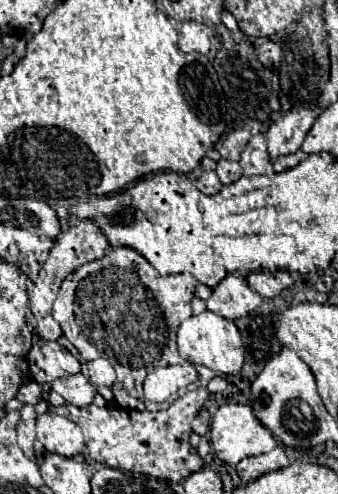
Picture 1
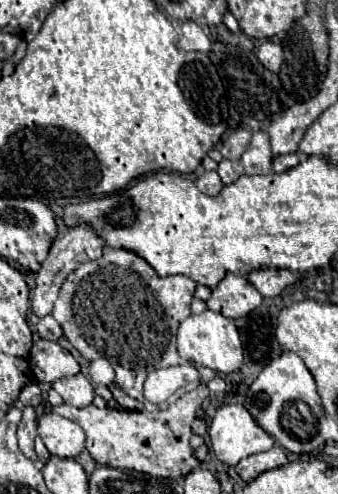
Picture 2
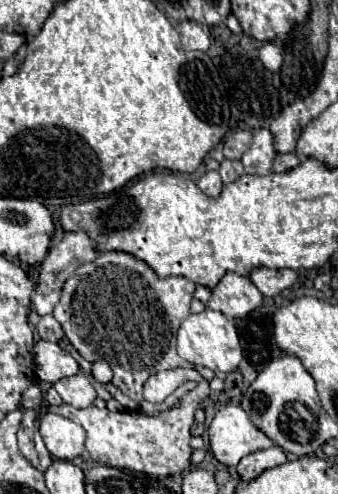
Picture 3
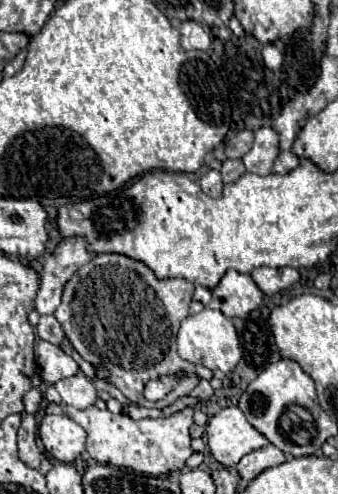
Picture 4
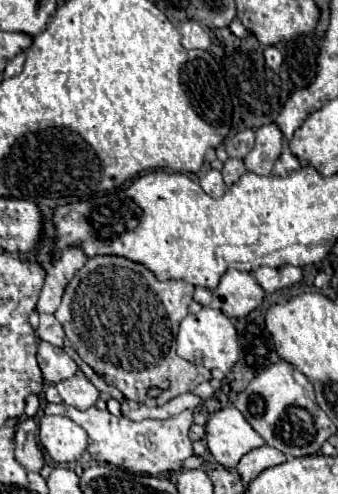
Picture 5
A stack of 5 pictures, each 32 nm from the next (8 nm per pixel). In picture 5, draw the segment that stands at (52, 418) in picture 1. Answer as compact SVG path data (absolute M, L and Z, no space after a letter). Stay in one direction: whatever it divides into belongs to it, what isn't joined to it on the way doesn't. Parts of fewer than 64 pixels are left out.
M42 416L38 442L58 464L74 462L88 446L88 434L66 416Z

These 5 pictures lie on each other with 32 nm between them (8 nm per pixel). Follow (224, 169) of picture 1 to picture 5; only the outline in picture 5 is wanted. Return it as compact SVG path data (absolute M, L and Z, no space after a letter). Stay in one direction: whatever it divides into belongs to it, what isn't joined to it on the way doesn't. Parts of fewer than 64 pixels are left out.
M230 158L230 160L224 164L222 174L224 174L224 182L226 182L226 184L234 184L234 182L238 182L240 176L246 174L244 160L232 160L232 158Z

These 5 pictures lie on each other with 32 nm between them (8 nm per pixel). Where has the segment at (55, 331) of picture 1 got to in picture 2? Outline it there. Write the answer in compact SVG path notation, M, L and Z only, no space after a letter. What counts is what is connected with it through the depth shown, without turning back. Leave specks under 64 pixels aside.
M42 316L40 322L36 324L36 330L44 340L50 340L50 342L56 342L62 336L62 328L52 316Z

